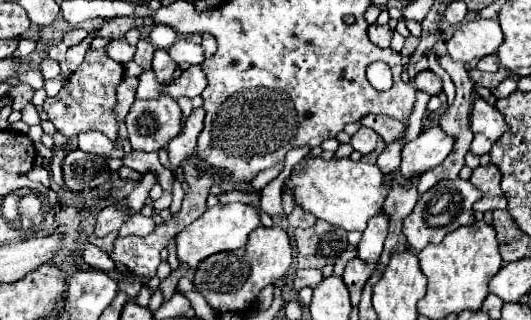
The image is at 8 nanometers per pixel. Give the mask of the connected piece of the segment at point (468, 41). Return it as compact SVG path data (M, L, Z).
M476 18L456 28L454 36L448 40L448 54L452 60L470 64L488 54L494 54L502 42L504 34L496 20Z

